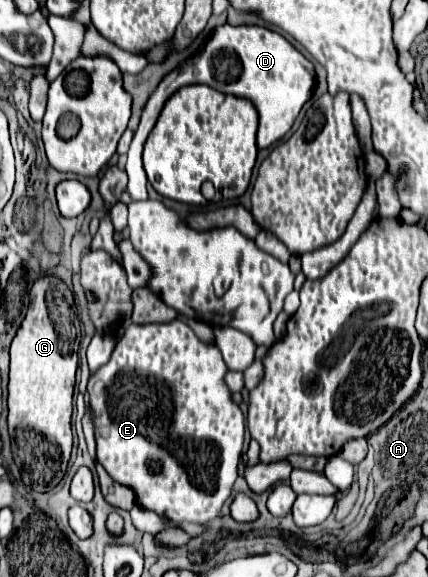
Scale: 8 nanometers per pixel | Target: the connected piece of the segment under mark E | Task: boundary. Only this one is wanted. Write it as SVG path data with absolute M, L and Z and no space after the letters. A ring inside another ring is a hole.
M174 320L168 324L130 324L128 330L124 332L124 336L118 340L112 358L100 366L100 370L96 370L96 374L90 376L88 380L88 404L92 406L92 414L94 414L94 426L96 426L96 444L98 444L98 462L104 466L104 470L114 478L114 482L128 486L134 490L136 494L136 502L146 508L156 512L158 516L168 518L170 522L182 524L182 522L190 522L190 524L208 524L210 520L214 520L220 514L222 504L226 502L226 498L232 492L232 486L238 478L238 462L242 456L242 446L244 446L244 414L240 410L240 406L232 400L232 392L228 390L226 382L224 382L224 374L228 372L228 366L222 360L222 354L216 346L208 346L204 342L198 340L198 336L194 334L194 330L182 322L182 320ZM154 462L160 462L160 472L154 470Z

